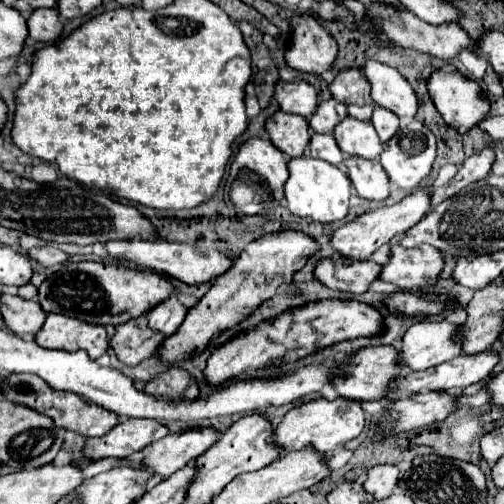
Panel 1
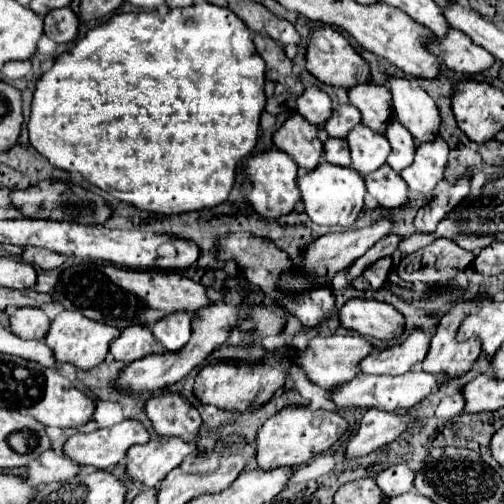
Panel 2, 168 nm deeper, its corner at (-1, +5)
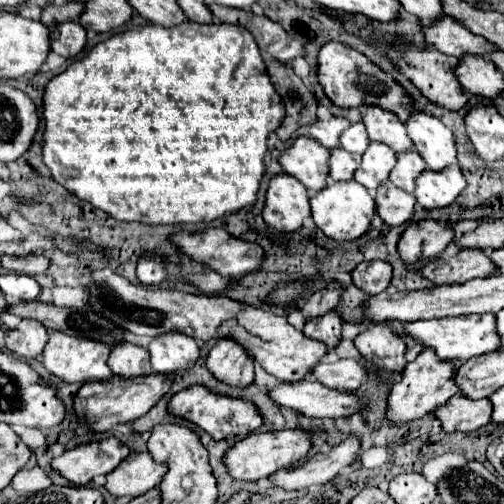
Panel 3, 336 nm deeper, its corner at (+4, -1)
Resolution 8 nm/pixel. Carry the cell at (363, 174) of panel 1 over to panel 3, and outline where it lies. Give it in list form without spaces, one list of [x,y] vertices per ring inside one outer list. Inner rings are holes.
[[[390,181],[382,183],[376,191],[378,215],[390,227],[408,223],[414,217],[414,205],[416,205],[414,195],[410,195],[406,191],[398,191],[398,187],[394,187],[394,183],[390,183]]]

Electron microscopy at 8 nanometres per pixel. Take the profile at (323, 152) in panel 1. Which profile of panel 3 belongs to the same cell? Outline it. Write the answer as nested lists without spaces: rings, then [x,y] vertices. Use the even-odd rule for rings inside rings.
[[[334,149],[330,157],[330,177],[334,181],[354,179],[354,171],[358,169],[360,161],[362,161],[362,155],[354,155],[344,149]]]

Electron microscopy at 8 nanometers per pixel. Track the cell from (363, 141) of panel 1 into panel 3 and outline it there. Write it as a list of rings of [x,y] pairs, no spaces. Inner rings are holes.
[[[370,143],[362,155],[362,165],[356,171],[354,179],[370,191],[376,191],[390,175],[396,165],[396,153],[382,143]]]

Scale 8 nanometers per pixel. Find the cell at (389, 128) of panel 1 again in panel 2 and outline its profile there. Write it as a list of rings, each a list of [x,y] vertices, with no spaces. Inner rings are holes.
[[[391,119],[387,125],[385,137],[391,145],[391,153],[387,157],[387,163],[395,171],[401,171],[407,165],[411,165],[413,153],[415,153],[415,139],[411,137],[411,133],[407,133],[407,129],[403,129],[403,125],[399,125],[397,119]]]

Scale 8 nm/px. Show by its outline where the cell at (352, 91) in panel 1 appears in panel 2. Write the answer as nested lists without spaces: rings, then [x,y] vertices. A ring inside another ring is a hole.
[[[359,83],[349,91],[349,103],[361,111],[363,125],[371,127],[377,133],[383,133],[391,119],[391,93],[385,85],[377,83]]]

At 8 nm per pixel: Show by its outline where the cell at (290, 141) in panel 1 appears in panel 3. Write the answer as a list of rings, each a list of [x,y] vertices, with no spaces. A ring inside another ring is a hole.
[[[300,137],[288,151],[282,153],[280,165],[284,167],[284,173],[296,177],[310,193],[318,193],[328,185],[328,159],[330,151],[326,147],[314,139]]]

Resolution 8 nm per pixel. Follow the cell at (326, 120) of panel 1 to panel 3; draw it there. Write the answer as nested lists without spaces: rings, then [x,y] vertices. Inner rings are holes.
[[[354,123],[350,129],[346,129],[340,141],[342,141],[342,149],[358,155],[362,155],[362,151],[366,151],[366,147],[370,145],[370,137],[366,135],[366,127],[362,123]]]

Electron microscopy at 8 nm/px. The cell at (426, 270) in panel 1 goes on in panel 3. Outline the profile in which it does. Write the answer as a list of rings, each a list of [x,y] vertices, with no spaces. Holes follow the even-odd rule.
[[[464,249],[450,259],[436,257],[426,263],[426,269],[422,269],[422,273],[436,285],[442,283],[458,285],[476,277],[488,277],[494,271],[496,271],[494,263],[480,249]]]

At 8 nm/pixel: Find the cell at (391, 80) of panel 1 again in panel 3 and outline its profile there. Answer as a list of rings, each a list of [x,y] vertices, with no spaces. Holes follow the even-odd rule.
[[[412,113],[406,129],[430,171],[444,171],[450,165],[458,165],[454,135],[440,119],[428,113]]]

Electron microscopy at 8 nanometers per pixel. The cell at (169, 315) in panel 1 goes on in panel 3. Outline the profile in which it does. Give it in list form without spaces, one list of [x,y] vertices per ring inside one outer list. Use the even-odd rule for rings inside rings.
[[[164,333],[148,345],[152,369],[162,375],[188,371],[200,357],[200,349],[194,339],[180,333]]]

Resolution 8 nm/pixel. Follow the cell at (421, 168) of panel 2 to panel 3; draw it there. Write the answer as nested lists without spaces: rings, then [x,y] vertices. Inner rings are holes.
[[[458,165],[446,171],[424,171],[416,181],[416,201],[422,209],[448,207],[464,191],[466,179]]]

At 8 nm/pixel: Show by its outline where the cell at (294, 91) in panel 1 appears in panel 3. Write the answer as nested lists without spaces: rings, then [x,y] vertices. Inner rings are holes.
[[[332,117],[330,121],[316,121],[310,129],[310,135],[322,143],[326,149],[338,149],[340,143],[340,135],[342,131],[346,131],[346,127],[350,127],[350,121],[346,121],[344,117]]]

